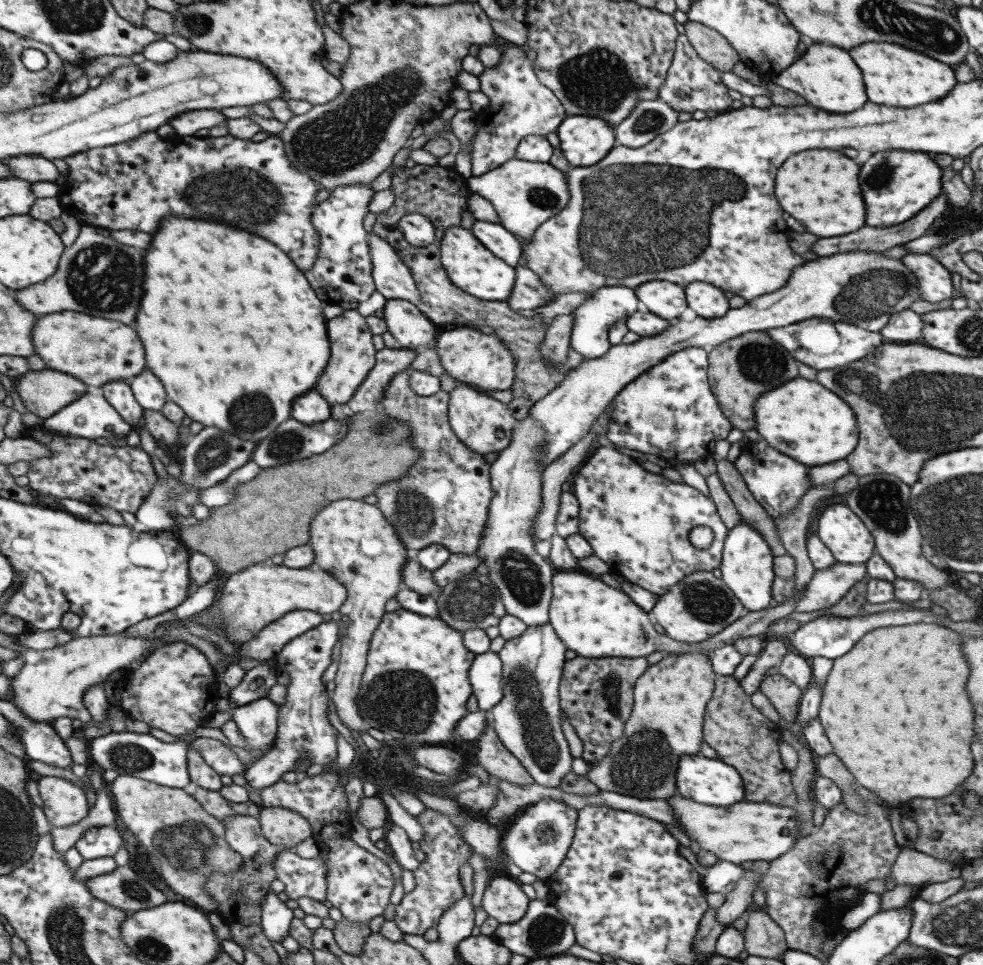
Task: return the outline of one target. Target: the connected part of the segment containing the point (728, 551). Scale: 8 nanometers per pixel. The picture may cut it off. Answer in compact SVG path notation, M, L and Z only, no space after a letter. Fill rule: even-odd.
M741 520L726 532L719 566L720 579L748 611L763 610L768 607L772 580L775 578L772 571L772 557L766 540L763 540L759 531L749 523Z

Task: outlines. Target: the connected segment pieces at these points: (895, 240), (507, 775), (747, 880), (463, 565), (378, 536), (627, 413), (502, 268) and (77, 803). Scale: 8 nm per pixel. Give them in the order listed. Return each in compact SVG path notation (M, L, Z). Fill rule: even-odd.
M941 192L929 205L924 206L918 213L915 213L915 216L912 216L909 220L905 220L905 222L901 224L895 224L885 228L875 228L874 226L867 226L864 224L863 228L859 228L859 230L855 230L855 232L849 232L849 234L843 234L843 236L835 236L835 238L819 237L819 240L813 243L810 251L817 254L819 257L823 257L835 253L851 252L852 250L870 250L871 252L887 250L895 245L901 245L926 234L927 227L935 218L943 216L944 213L950 209L950 206L951 204L948 202L948 196L944 192Z
M490 719L486 720L485 728L476 740L477 762L490 777L518 785L533 783L533 779L521 763L502 745Z
M741 870L743 877L734 884L729 892L724 892L725 902L719 908L716 908L716 921L724 924L725 927L731 927L731 923L739 918L751 901L751 892L755 890L755 879L760 875L751 870Z
M451 552L448 559L443 563L443 566L432 570L433 582L440 589L447 583L457 580L460 576L473 572L481 562L482 558L476 552L472 552L471 554Z
M335 500L321 508L311 520L309 546L314 554L313 562L346 588L346 600L339 612L349 624L339 646L331 700L344 726L355 732L365 732L367 727L357 712L355 699L372 632L385 613L383 606L402 588L401 569L407 561L406 548L391 525L383 520L381 512L373 504L361 500Z
M687 348L679 352L671 354L666 357L660 364L647 369L640 376L637 376L631 383L628 383L621 391L612 399L610 402L610 413L608 414L608 421L606 424L605 436L609 442L621 448L621 451L627 452L627 449L634 449L639 453L652 454L655 453L659 458L665 459L668 463L686 463L695 462L698 460L703 460L705 458L711 458L714 452L714 444L717 440L723 440L727 436L727 433L732 428L732 424L723 416L723 413L718 407L717 401L713 397L711 390L709 389L709 384L706 378L706 368L707 368L707 356L703 349L699 348Z
M450 226L443 231L439 244L440 263L458 289L484 301L507 300L514 283L514 267L489 252L470 230Z
M44 776L36 781L43 815L50 827L67 827L83 819L89 810L82 785L60 777Z

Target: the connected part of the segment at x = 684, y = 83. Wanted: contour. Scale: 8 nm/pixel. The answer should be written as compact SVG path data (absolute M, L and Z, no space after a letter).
M684 33L678 34L675 38L671 64L666 70L663 84L658 88L658 98L675 109L675 112L693 112L694 110L724 112L729 109L732 100L727 95L728 88L722 83L720 73L699 58Z

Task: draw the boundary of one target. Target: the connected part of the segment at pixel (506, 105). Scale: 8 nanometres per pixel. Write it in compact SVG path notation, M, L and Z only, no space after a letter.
M503 42L503 52L498 63L491 68L484 67L479 74L479 91L488 97L487 112L490 114L488 121L479 123L478 131L471 136L469 145L470 173L472 176L479 176L489 172L493 168L501 166L503 162L514 157L518 142L527 135L544 136L549 132L555 132L559 124L566 118L567 114L556 96L539 82L538 76L532 68L532 62L525 57L525 48L519 45Z

